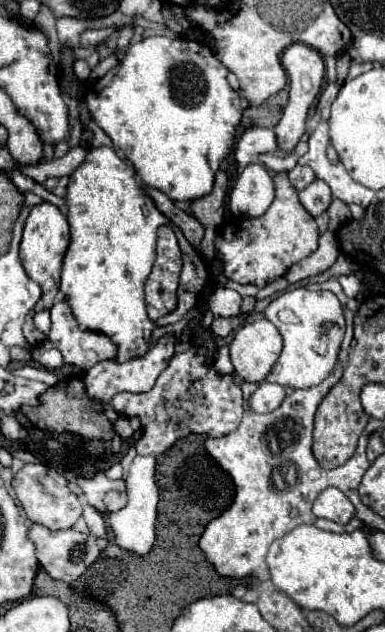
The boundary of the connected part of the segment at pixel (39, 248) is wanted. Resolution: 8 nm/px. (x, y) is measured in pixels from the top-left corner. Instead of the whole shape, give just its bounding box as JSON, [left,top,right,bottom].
[20,203,70,347]

